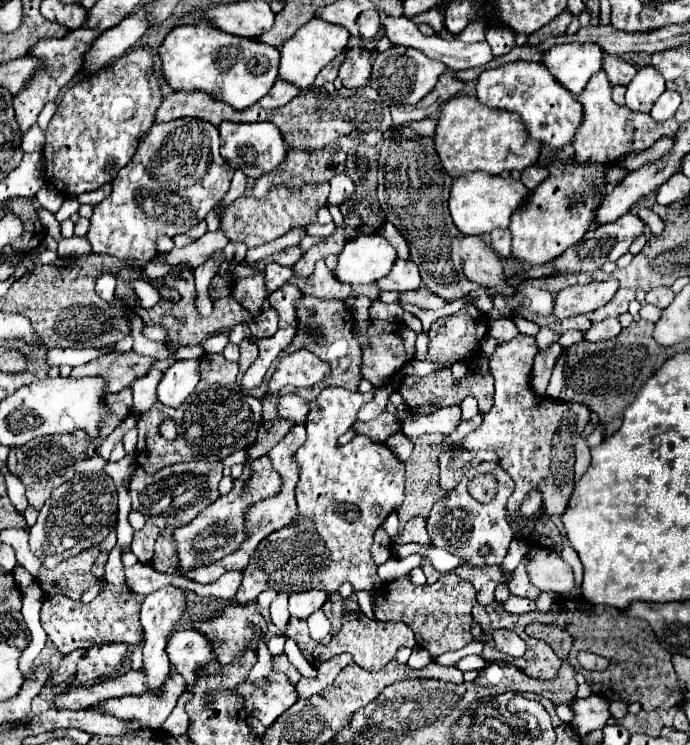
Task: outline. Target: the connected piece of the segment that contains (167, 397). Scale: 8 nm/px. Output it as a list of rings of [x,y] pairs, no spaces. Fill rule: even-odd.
[[[180,360],[174,362],[162,376],[158,384],[158,402],[166,406],[180,406],[196,388],[200,380],[198,360]]]

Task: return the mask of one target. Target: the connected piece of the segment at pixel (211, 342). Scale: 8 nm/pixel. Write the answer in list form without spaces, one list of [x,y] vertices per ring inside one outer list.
[[[223,331],[211,336],[205,343],[204,349],[207,354],[221,354],[227,344],[230,342],[228,333]]]

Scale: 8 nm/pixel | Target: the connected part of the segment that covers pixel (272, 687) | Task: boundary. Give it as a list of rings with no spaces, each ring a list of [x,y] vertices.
[[[260,640],[258,662],[250,670],[248,680],[238,686],[238,696],[244,698],[246,712],[256,716],[264,728],[270,728],[276,718],[298,700],[296,688],[288,686],[284,674],[272,670],[272,654],[266,648],[266,640]]]

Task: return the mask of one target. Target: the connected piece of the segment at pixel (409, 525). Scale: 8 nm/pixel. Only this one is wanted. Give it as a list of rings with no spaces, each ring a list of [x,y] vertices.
[[[422,516],[410,518],[396,538],[396,544],[408,544],[408,542],[422,544],[422,546],[430,544],[430,538],[428,538],[428,532],[426,532],[426,520]]]

